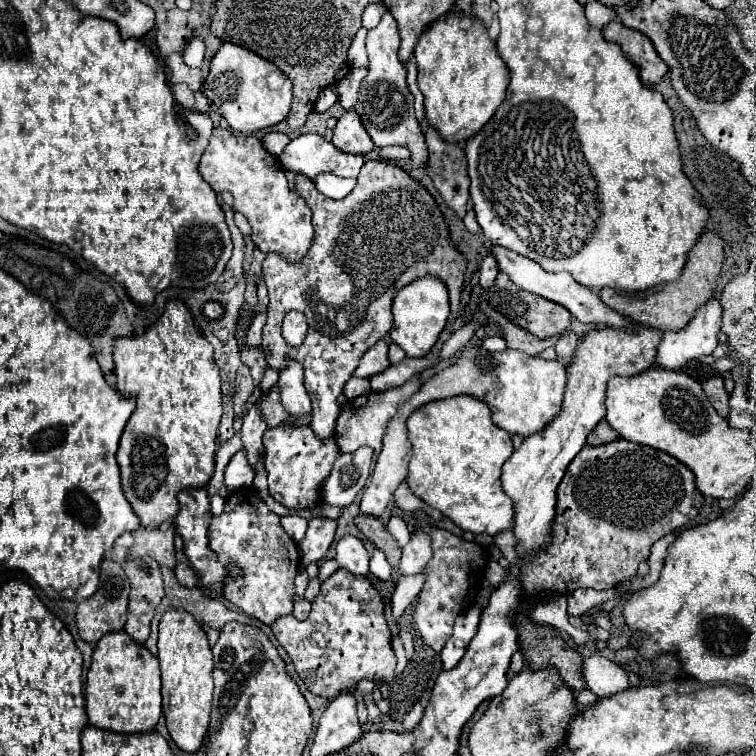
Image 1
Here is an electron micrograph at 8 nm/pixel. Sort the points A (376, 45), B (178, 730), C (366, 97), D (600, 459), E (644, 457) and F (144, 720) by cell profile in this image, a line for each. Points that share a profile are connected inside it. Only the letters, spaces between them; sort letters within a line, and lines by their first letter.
A C
B
D E
F

